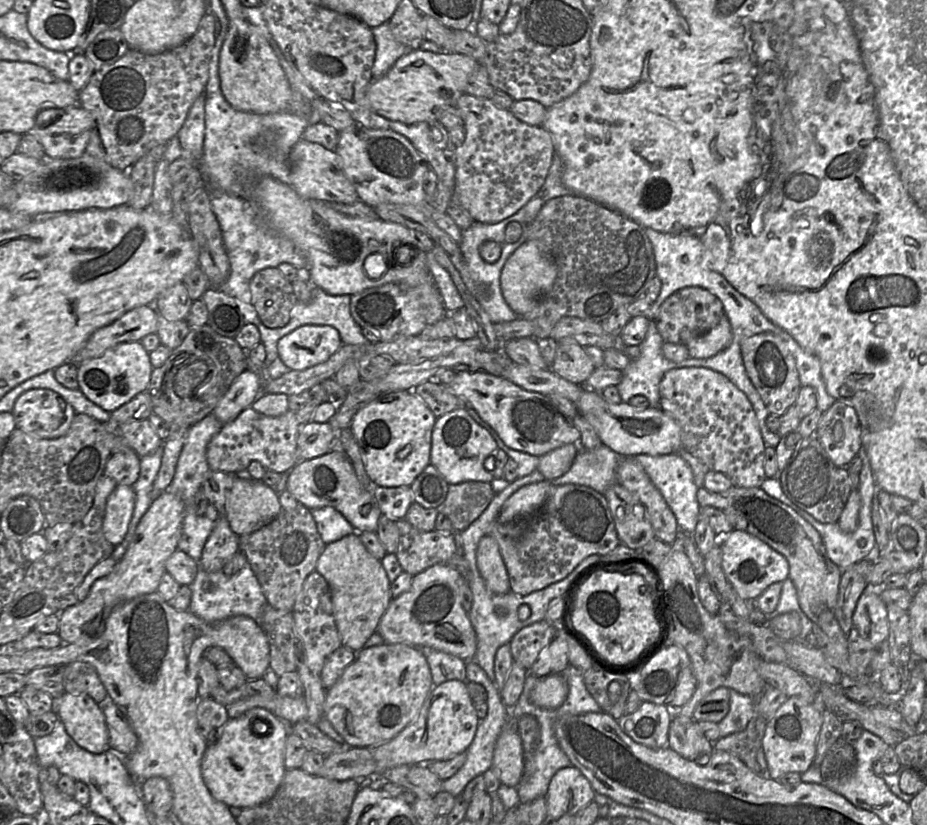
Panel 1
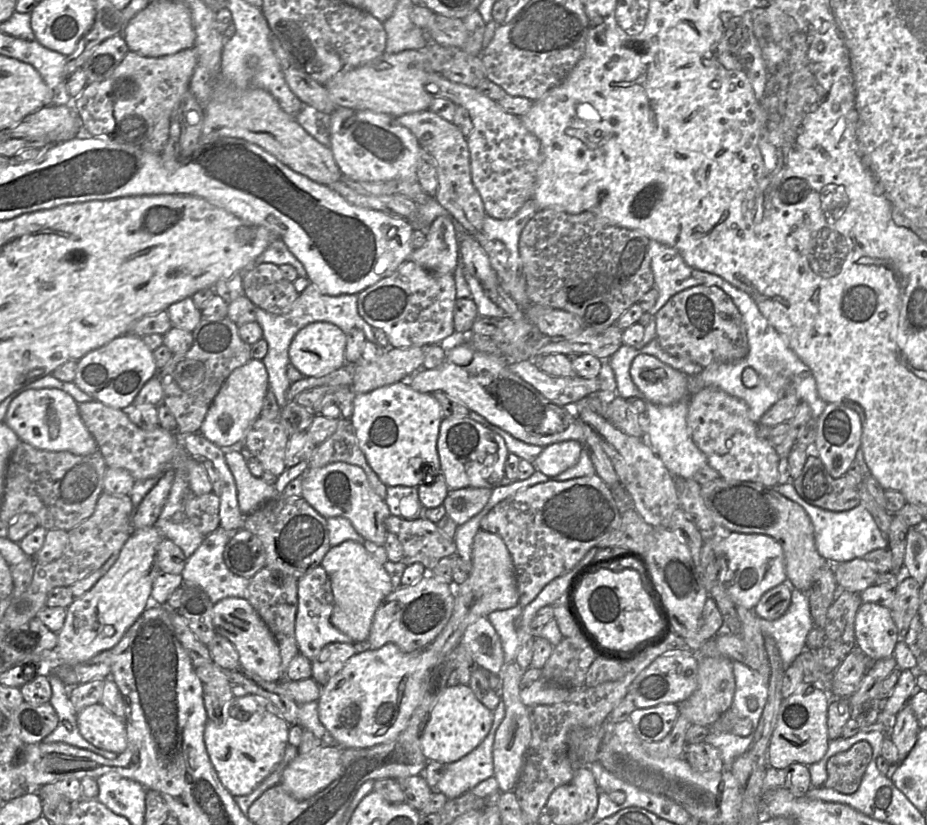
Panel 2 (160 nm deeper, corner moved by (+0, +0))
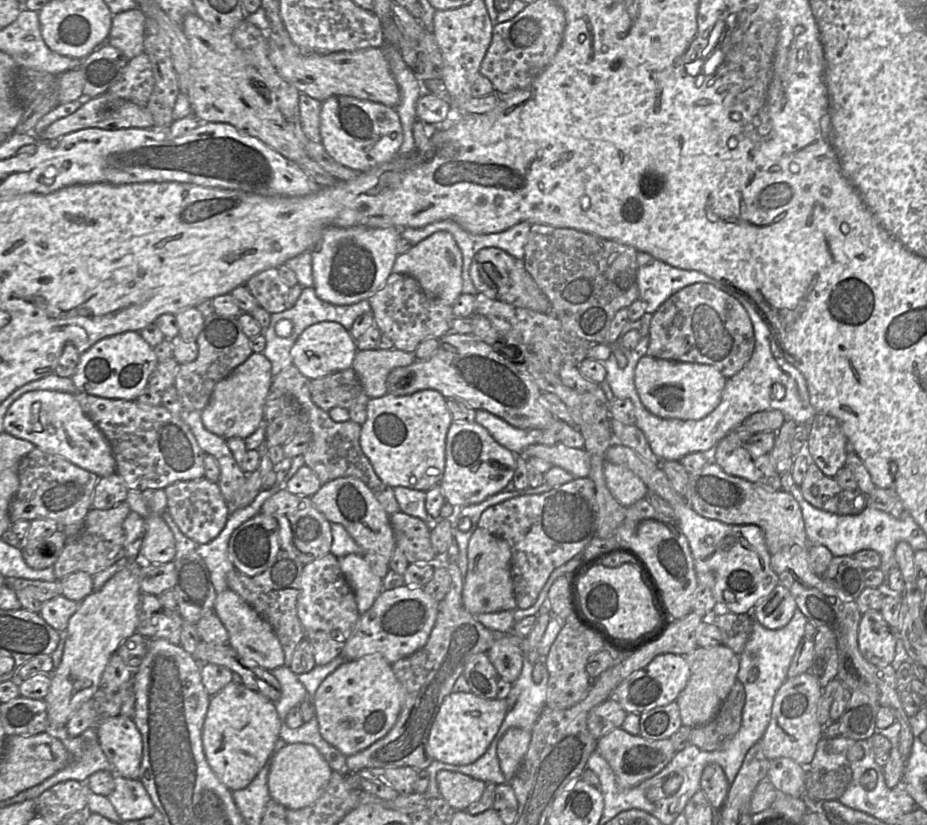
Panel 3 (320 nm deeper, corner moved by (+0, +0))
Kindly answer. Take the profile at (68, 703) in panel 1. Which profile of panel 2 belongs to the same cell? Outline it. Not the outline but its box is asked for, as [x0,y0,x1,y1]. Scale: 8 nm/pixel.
[77,703,127,755]

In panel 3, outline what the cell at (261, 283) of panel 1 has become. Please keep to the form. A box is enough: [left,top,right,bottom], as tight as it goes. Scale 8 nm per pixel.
[245,268,291,314]

